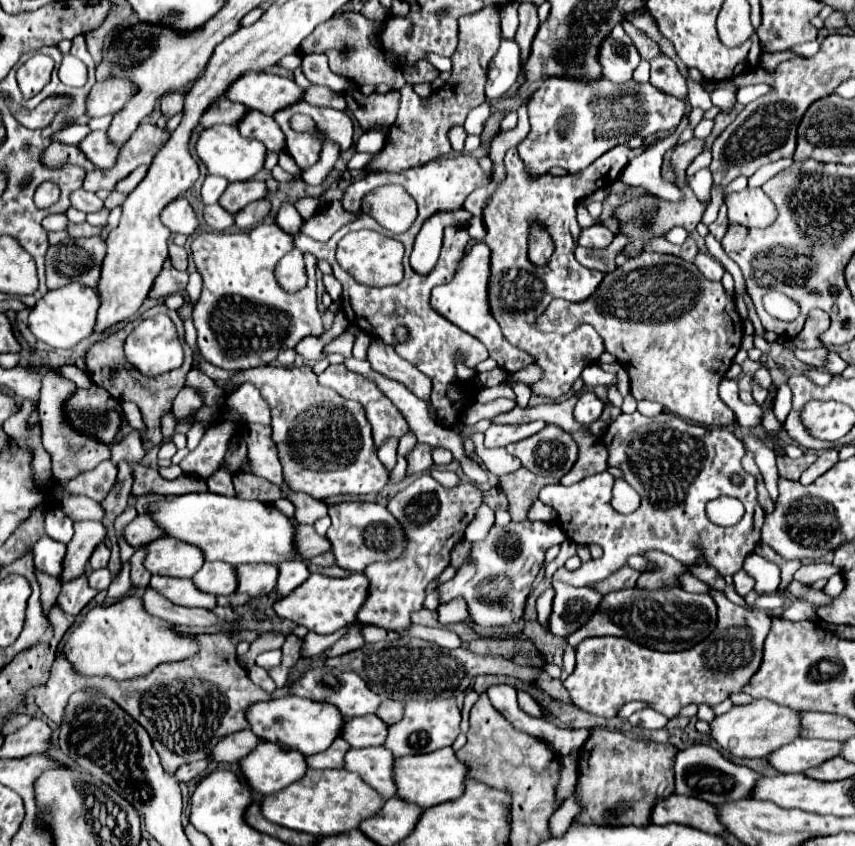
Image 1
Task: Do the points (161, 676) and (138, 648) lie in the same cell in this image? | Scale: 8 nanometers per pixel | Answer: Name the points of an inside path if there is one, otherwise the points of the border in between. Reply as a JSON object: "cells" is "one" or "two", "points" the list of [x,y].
{"cells":"two","points":[[111,677],[115,680],[139,677],[150,673],[150,671],[153,671],[162,663],[186,660],[193,657],[194,654]]}

